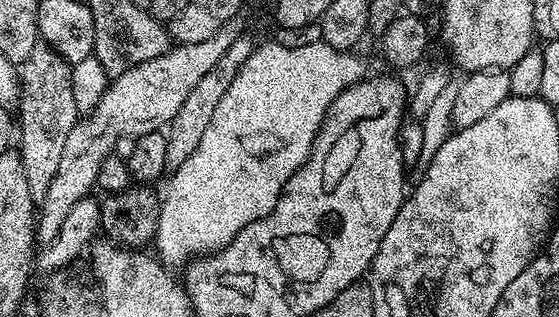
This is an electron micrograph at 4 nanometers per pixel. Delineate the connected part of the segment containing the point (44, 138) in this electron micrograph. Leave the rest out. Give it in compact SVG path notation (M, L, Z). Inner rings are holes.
M36 44L35 52L21 65L21 120L23 145L17 151L23 162L23 173L29 182L32 201L42 201L61 163L62 150L69 132L81 113L73 98L72 65L62 60L50 44Z

